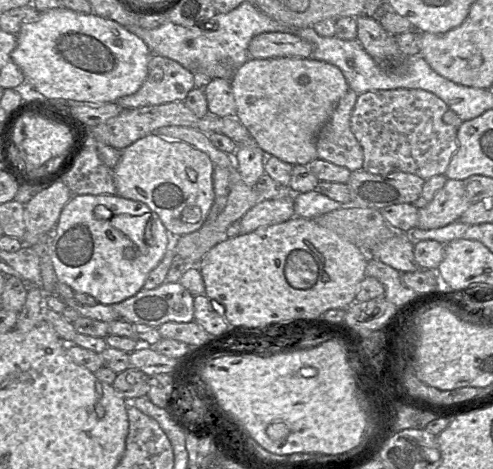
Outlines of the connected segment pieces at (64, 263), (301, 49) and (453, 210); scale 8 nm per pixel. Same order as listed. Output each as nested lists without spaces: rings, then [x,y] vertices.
[[[73,195],[63,207],[56,227],[49,232],[51,234],[51,261],[55,270],[57,280],[70,286],[74,292],[83,292],[93,296],[99,303],[112,305],[134,296],[143,289],[148,274],[153,270],[164,257],[170,237],[159,216],[153,212],[145,203],[138,200],[123,198],[119,195]]]
[[[267,32],[253,37],[248,45],[249,59],[310,58],[310,43],[293,33]]]
[[[447,179],[434,198],[419,209],[417,227],[423,230],[444,227],[458,221],[470,205],[463,181]]]

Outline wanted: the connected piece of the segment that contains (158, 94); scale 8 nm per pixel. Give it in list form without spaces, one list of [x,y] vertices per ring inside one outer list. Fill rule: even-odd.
[[[152,55],[142,86],[135,93],[120,97],[116,103],[123,109],[131,109],[184,101],[197,85],[198,78],[178,62]]]

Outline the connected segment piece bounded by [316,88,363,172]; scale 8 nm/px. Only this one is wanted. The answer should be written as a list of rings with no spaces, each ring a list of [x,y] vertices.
[[[351,90],[340,99],[330,119],[321,128],[317,140],[317,158],[349,171],[363,167],[363,149],[351,131],[350,118],[358,94]]]

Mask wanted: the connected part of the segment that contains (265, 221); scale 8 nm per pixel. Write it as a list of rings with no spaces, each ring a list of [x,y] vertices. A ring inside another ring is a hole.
[[[294,194],[280,199],[260,200],[239,220],[241,234],[287,221],[294,216]]]

